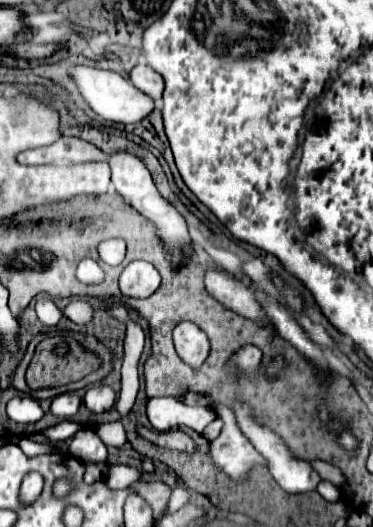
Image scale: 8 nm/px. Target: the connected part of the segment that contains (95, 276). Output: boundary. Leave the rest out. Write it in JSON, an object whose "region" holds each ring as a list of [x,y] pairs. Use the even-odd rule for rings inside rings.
{"region":[[[85,259],[77,267],[77,279],[83,283],[99,283],[103,281],[103,269],[93,259]]]}

